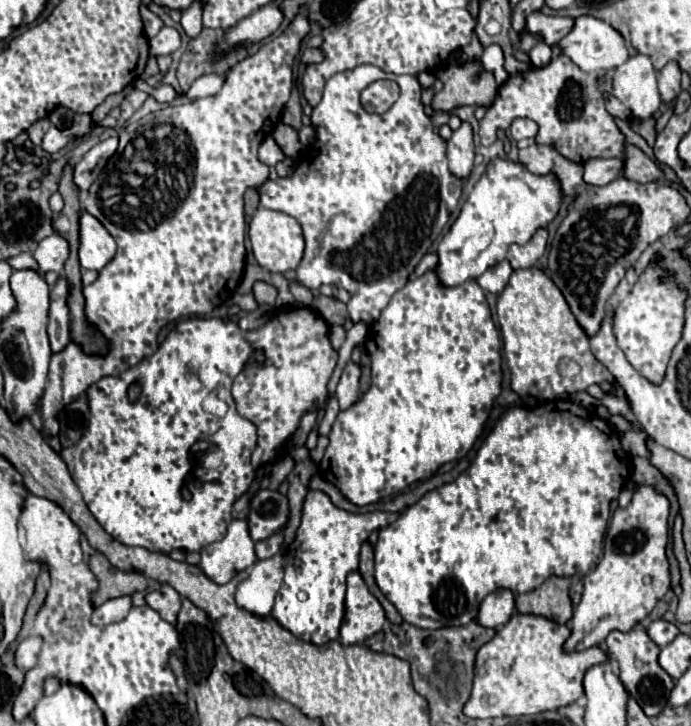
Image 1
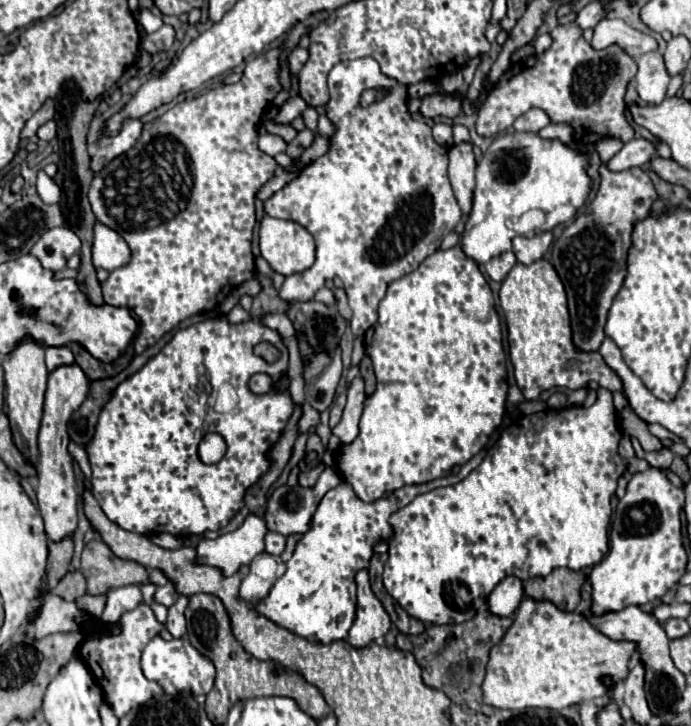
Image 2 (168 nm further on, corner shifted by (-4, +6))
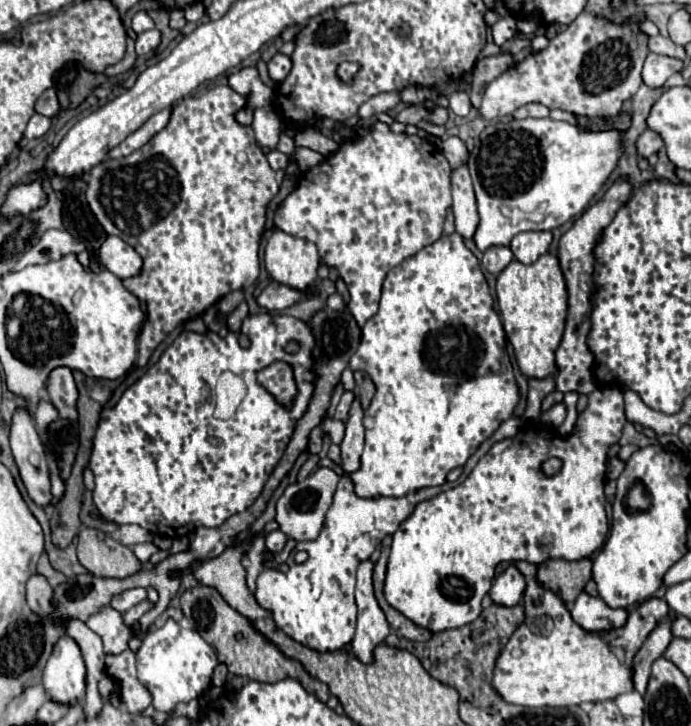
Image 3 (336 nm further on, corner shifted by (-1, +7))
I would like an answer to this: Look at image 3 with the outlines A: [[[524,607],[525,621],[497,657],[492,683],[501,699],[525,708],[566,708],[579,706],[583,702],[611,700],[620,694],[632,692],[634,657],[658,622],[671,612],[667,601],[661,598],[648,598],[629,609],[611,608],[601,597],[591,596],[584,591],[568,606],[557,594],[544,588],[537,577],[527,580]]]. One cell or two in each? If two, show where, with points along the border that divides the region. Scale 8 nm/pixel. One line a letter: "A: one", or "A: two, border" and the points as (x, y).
A: two, border (569, 606), (567, 608), (571, 617), (588, 631), (622, 625), (629, 609)

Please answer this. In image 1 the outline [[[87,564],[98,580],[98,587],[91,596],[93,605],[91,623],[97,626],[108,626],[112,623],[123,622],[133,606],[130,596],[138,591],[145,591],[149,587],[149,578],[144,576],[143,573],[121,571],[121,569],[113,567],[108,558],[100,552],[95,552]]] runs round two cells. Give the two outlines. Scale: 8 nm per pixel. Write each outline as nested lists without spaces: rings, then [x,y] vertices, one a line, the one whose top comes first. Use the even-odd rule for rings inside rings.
[[[95,552],[87,562],[90,571],[98,580],[98,587],[92,593],[93,608],[99,607],[109,599],[133,595],[149,587],[149,578],[139,572],[121,571],[113,567],[106,556]]]
[[[129,595],[109,599],[99,607],[93,608],[91,623],[97,626],[108,626],[112,623],[123,622],[132,606],[132,599]]]

